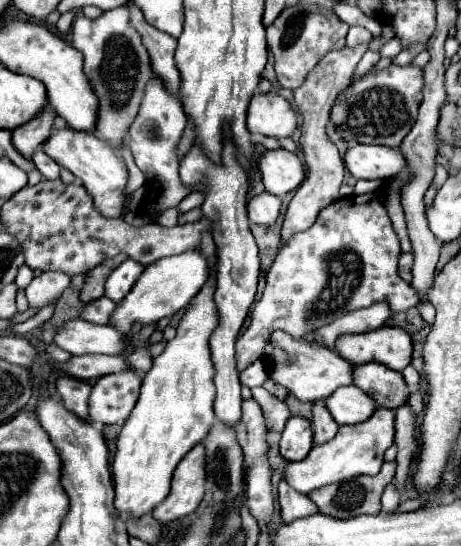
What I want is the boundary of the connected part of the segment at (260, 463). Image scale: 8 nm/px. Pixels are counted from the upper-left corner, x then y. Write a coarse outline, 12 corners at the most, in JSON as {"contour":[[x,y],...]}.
{"contour":[[255,400],[243,402],[237,440],[245,456],[251,516],[269,526],[273,486],[267,428]]}

